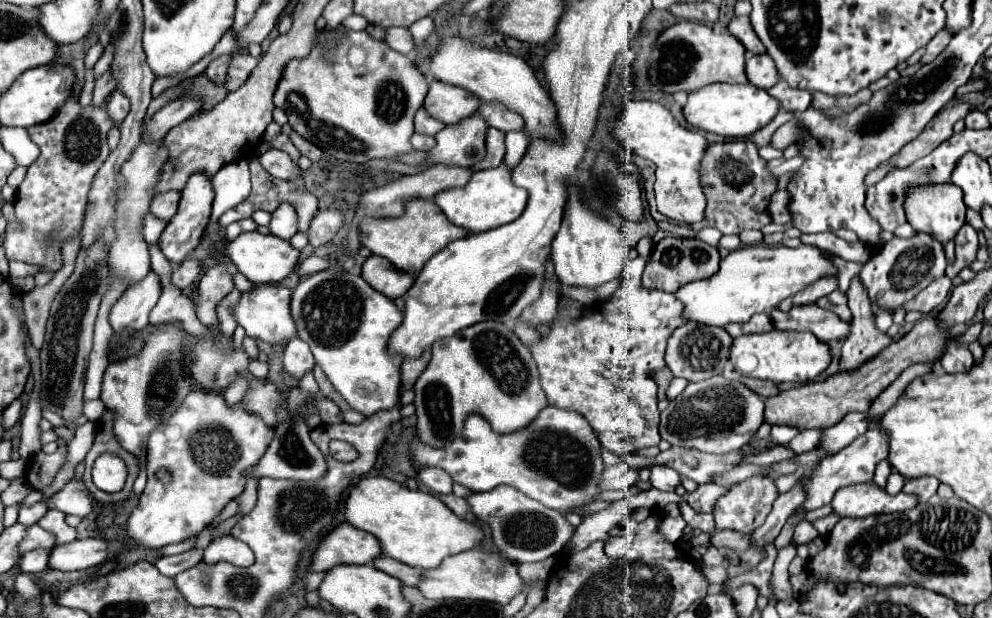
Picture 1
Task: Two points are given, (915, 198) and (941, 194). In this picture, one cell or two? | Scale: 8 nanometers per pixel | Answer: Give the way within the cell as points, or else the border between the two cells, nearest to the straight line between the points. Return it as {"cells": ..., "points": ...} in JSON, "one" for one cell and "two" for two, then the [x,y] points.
{"cells":"one","points":[[928,197]]}

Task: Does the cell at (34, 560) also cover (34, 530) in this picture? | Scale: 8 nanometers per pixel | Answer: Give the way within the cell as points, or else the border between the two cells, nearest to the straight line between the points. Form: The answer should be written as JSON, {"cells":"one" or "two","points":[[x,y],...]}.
{"cells":"two","points":[[22,554],[32,551],[33,549],[41,548],[50,550]]}

